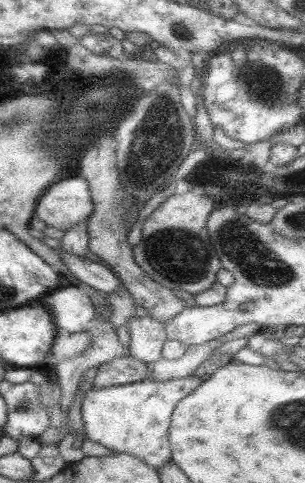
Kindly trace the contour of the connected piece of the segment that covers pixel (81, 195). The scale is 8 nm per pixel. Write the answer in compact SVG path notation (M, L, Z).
M75 174L65 179L61 177L57 183L47 187L37 199L33 215L47 227L65 232L86 223L92 209L87 182Z

